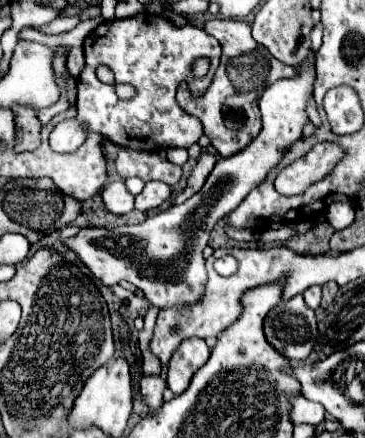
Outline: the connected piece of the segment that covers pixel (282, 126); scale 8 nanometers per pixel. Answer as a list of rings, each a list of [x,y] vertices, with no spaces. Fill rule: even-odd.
[[[305,62],[299,66],[299,70],[299,78],[277,80],[277,84],[271,84],[263,92],[259,100],[263,128],[259,136],[245,150],[229,158],[219,158],[207,182],[195,196],[179,206],[171,206],[165,212],[149,216],[143,224],[119,226],[115,230],[83,228],[75,236],[67,238],[65,246],[75,252],[79,260],[105,286],[127,280],[141,288],[149,302],[159,308],[197,302],[207,282],[205,260],[201,252],[209,242],[209,232],[219,222],[219,218],[227,216],[241,204],[241,200],[281,160],[289,146],[301,138],[303,124],[307,122],[305,104],[309,94],[313,92],[315,70],[309,68]]]

